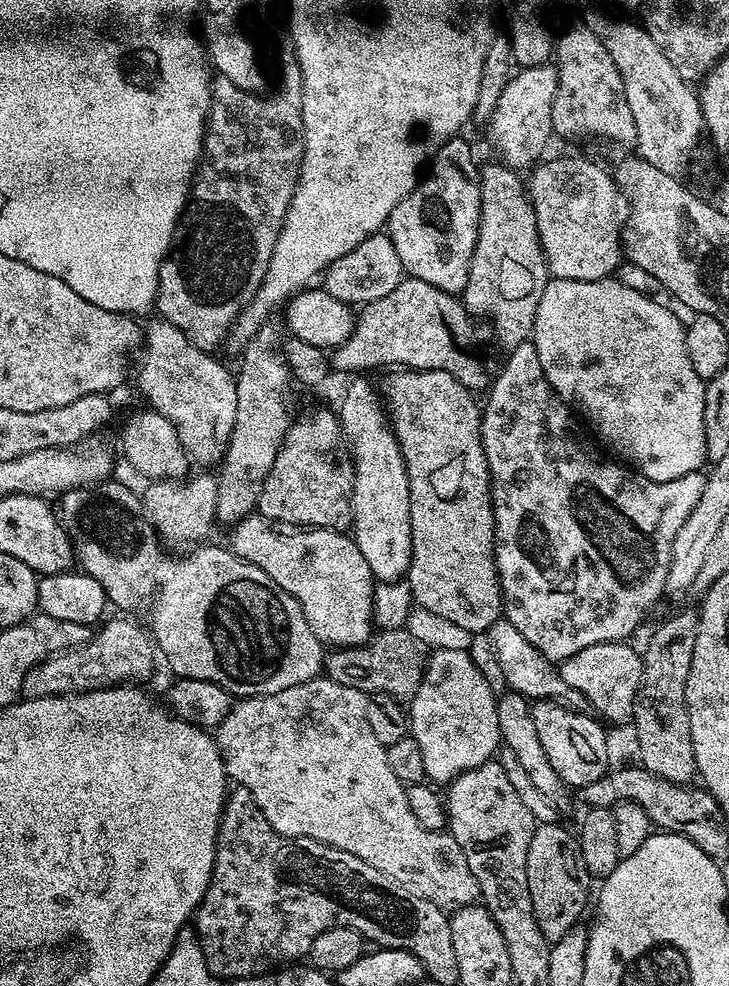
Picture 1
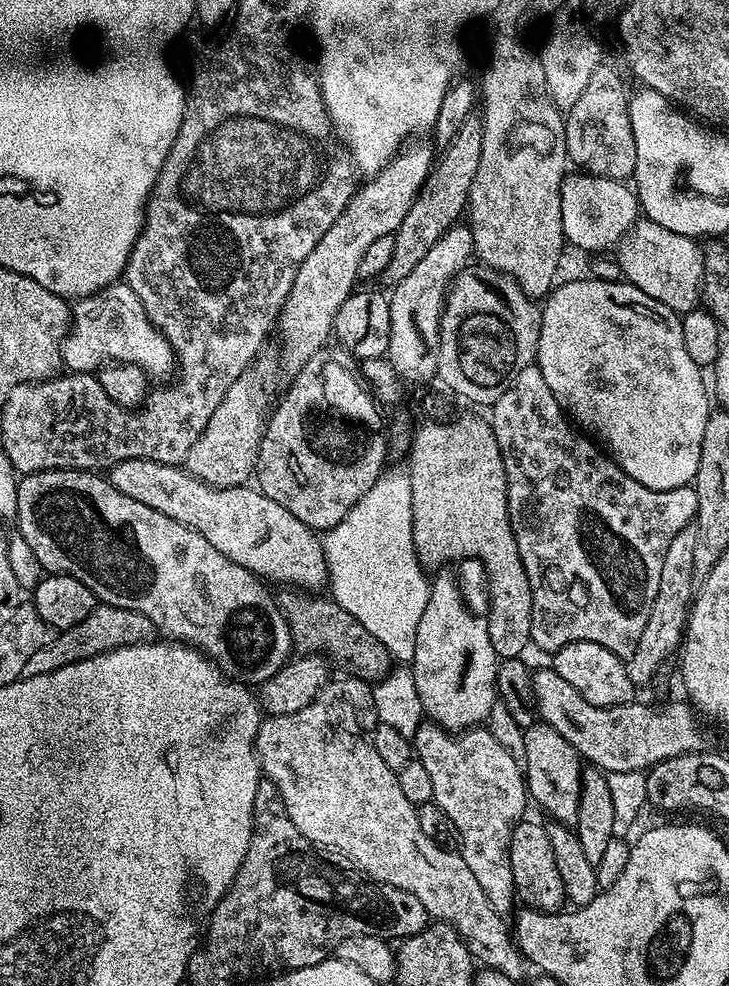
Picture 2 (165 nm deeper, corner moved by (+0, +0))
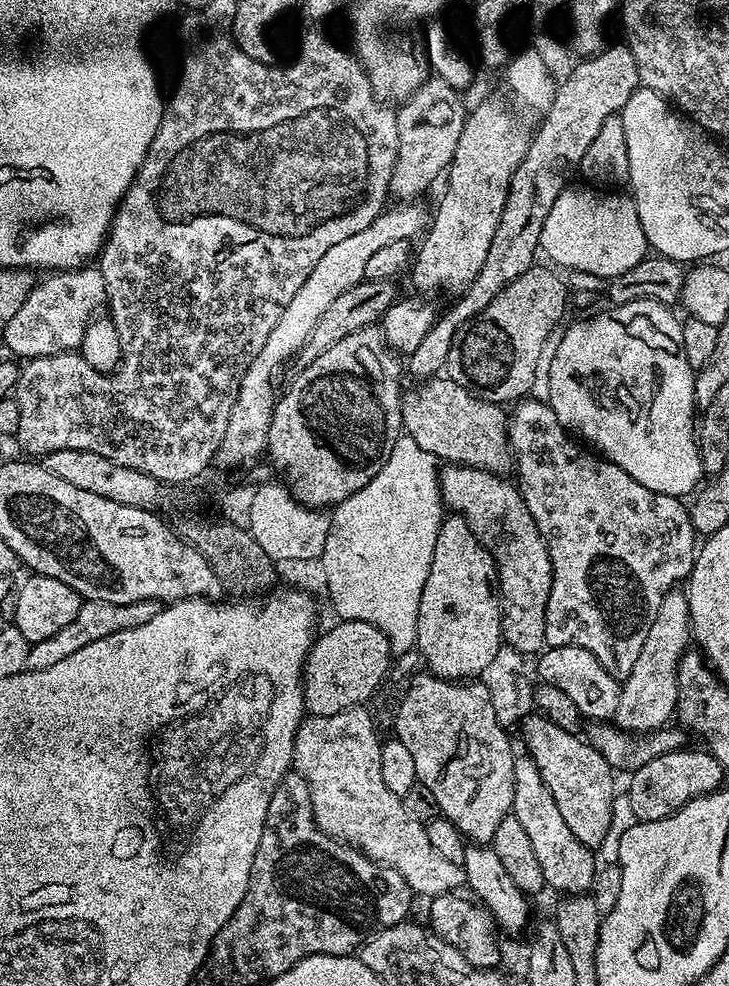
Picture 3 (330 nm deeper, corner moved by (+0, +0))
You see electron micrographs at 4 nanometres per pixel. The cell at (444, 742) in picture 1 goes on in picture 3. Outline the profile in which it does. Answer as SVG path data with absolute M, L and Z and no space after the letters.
M445 515L438 530L430 574L426 586L422 586L422 602L418 602L415 647L424 655L427 671L433 676L471 681L486 670L502 647L500 601L490 583L493 576L492 555L478 542L463 516Z

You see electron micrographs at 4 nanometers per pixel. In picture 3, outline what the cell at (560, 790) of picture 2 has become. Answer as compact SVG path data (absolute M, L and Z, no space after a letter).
M527 754L516 756L514 762L514 802L511 815L522 822L530 843L534 845L534 854L538 857L538 866L542 866L545 885L559 894L584 894L591 889L596 879L595 858L593 849L586 847L574 834L570 834L570 826L562 822L562 814L558 806L554 806L554 798L542 782L542 774L538 774L536 764Z

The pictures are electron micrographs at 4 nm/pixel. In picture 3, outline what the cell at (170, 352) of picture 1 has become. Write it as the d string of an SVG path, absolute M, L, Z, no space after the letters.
M81 266L71 270L60 270L39 281L30 290L13 316L7 317L4 328L4 344L13 352L13 357L49 356L55 352L79 349L82 334L86 334L89 320L106 304L104 275L99 267Z

